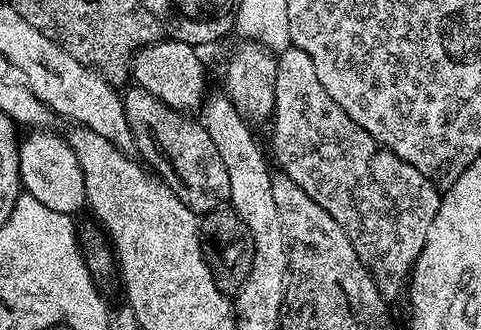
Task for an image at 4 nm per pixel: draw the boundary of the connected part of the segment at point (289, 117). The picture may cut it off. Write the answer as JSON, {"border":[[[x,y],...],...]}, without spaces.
{"border":[[[294,45],[289,46],[287,50],[279,51],[276,60],[276,103],[272,109],[270,125],[272,125],[270,154],[274,162],[274,157],[276,157],[276,162],[280,165],[279,169],[282,173],[294,184],[298,184],[298,188],[302,188],[302,192],[306,192],[306,196],[310,196],[310,200],[322,204],[322,208],[326,208],[326,212],[330,212],[330,216],[334,216],[334,220],[338,220],[338,224],[344,229],[346,236],[350,236],[350,244],[354,244],[354,252],[358,252],[362,264],[366,264],[366,268],[372,274],[374,284],[378,284],[378,292],[382,292],[384,298],[394,300],[394,297],[400,292],[402,294],[405,291],[412,266],[418,260],[418,256],[426,244],[426,232],[430,232],[430,224],[434,224],[441,191],[426,176],[422,176],[422,172],[418,172],[418,168],[414,168],[410,164],[406,164],[406,160],[394,156],[394,152],[378,145],[370,136],[370,132],[366,132],[358,124],[354,124],[354,120],[350,120],[350,116],[346,116],[346,112],[342,112],[342,108],[338,108],[338,104],[334,104],[334,100],[330,100],[330,92],[326,92],[326,88],[322,88],[322,80],[318,80],[318,72],[314,72],[314,60],[310,60],[310,56],[306,56],[306,52],[302,52]]]}

